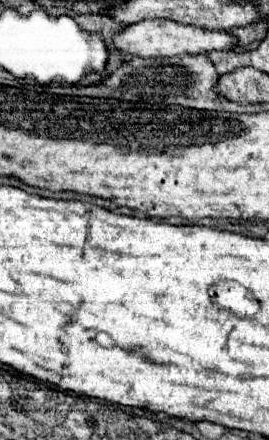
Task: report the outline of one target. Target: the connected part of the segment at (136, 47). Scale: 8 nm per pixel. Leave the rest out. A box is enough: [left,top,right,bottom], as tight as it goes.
[112,19,234,57]

